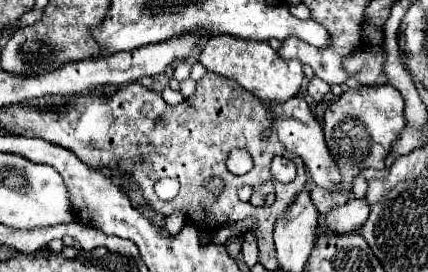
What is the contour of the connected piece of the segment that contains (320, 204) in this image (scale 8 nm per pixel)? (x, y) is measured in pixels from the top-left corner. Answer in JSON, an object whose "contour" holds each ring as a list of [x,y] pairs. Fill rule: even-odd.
{"contour":[[[312,185],[310,193],[312,193],[312,203],[320,215],[326,215],[326,211],[330,211],[330,207],[338,207],[350,199],[348,193],[328,193],[326,189],[320,189],[316,185]]]}

